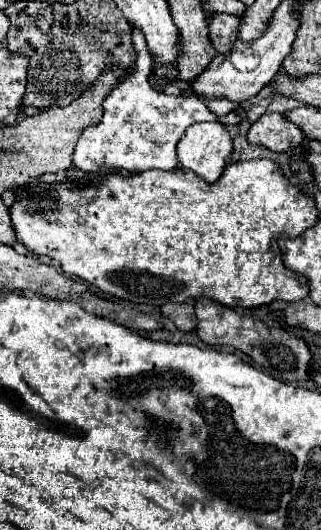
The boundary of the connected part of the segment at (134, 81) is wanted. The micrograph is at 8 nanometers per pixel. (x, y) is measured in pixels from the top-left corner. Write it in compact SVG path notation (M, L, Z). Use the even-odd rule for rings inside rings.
M132 26L132 43L138 56L133 73L119 81L119 85L105 99L101 123L87 127L75 145L73 167L81 169L83 173L103 175L117 171L141 173L149 169L177 169L179 159L175 147L185 129L199 121L217 121L217 115L211 113L197 97L157 93L147 79L152 70L152 57L141 30L135 26Z

